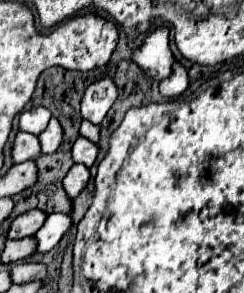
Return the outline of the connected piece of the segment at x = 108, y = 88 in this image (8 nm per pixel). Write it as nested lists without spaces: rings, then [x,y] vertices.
[[[102,78],[94,84],[90,84],[82,98],[82,118],[90,120],[92,124],[100,124],[114,104],[118,96],[118,90],[110,78]]]

